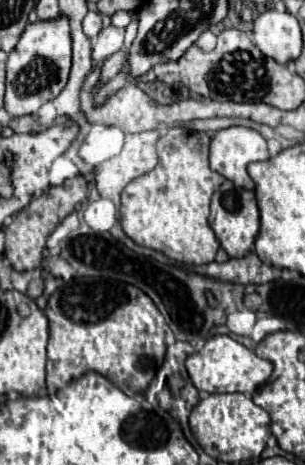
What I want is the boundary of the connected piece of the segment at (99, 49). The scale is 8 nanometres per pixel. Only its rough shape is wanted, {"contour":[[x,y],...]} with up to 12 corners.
{"contour":[[101,29],[93,61],[101,63],[123,47],[125,29]]}

